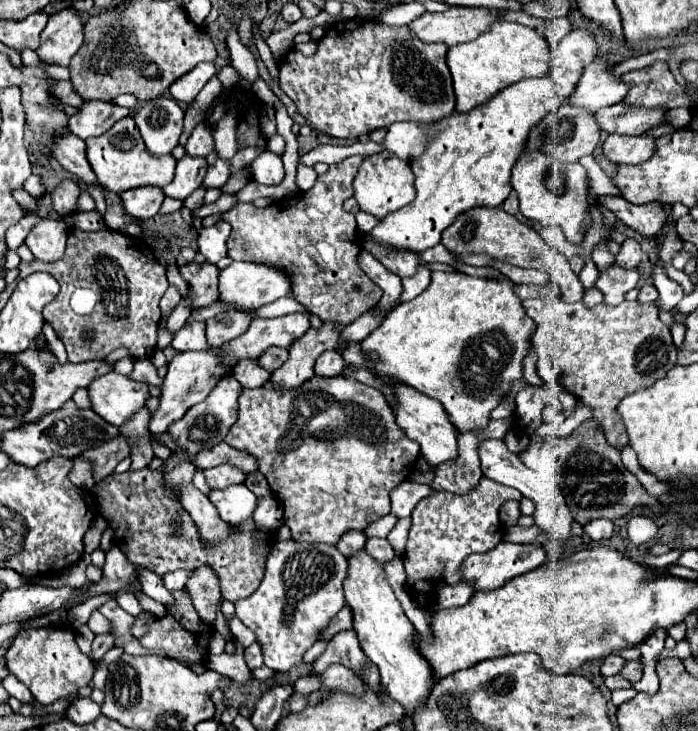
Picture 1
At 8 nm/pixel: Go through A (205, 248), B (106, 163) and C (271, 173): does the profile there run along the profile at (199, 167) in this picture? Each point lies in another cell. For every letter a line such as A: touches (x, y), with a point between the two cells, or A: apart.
A: apart
B: touches (172, 176)
C: apart

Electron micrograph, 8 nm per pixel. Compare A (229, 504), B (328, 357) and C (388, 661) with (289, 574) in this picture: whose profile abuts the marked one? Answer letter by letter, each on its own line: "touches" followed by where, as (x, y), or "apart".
A: apart
B: apart
C: touches (343, 580)

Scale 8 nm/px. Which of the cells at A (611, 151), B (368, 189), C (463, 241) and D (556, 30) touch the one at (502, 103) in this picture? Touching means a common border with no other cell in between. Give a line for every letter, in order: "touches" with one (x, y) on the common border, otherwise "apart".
A: apart
B: touches (414, 195)
C: touches (464, 211)
D: touches (561, 40)

